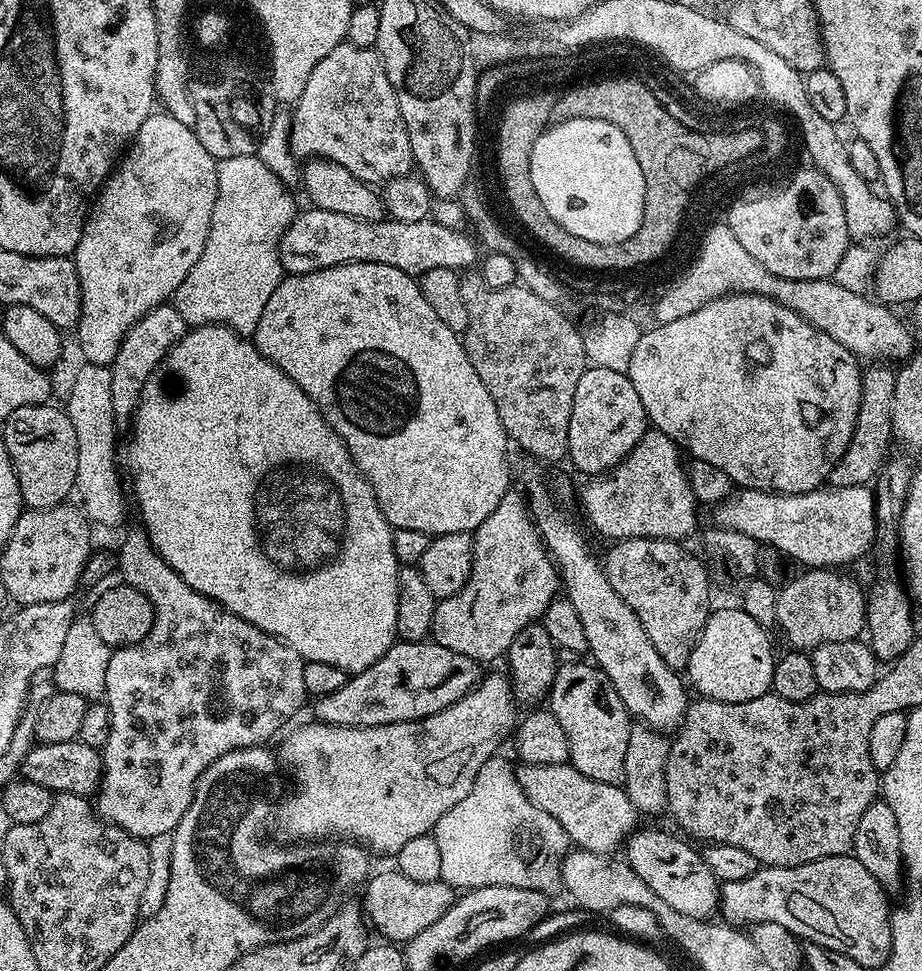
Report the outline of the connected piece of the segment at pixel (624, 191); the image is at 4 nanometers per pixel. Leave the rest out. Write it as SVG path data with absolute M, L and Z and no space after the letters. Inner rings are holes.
M570 118L553 123L545 128L543 134L534 142L534 150L530 154L530 178L534 178L534 190L538 194L538 198L542 198L542 206L546 206L550 218L554 218L554 222L558 222L558 226L570 230L570 234L574 234L578 238L586 238L586 242L622 243L634 234L634 230L638 230L638 226L642 222L644 195L646 194L646 182L642 178L642 166L638 166L638 158L634 158L634 150L631 149L626 134L622 134L622 130L618 126L612 125L608 121L602 121L598 118Z

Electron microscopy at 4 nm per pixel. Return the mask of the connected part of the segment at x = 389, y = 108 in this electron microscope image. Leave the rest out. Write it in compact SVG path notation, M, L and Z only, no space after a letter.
M347 42L334 46L334 50L330 50L330 54L326 54L326 58L322 58L322 62L318 62L318 66L314 66L314 71L310 73L310 78L306 82L306 90L302 90L300 97L294 101L295 108L296 112L291 113L292 133L290 134L290 146L293 155L297 158L319 158L336 162L338 166L346 166L346 170L350 170L350 174L354 174L354 178L358 178L369 186L384 186L389 180L397 180L413 171L414 161L410 150L410 134L406 134L406 122L402 122L402 110L398 110L398 98L394 94L394 86L390 86L390 78L386 78L384 63L375 47L356 48L353 44Z

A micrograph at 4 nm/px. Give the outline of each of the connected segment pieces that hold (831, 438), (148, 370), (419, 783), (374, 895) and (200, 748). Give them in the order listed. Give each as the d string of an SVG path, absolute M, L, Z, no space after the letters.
M733 292L731 296L723 296L694 310L694 314L686 314L686 318L667 322L646 333L634 346L626 374L634 390L638 390L638 398L646 410L651 427L669 436L676 443L676 447L687 453L691 459L718 466L718 470L722 470L722 474L729 476L733 485L740 488L802 494L821 487L831 473L836 471L836 463L838 458L842 458L842 454L846 454L846 446L850 446L854 422L858 418L862 364L850 350L846 350L846 346L834 342L830 334L819 332L817 328L810 326L810 322L806 322L806 318L794 314L794 310L771 300L769 296L759 296L753 292Z
M172 302L159 304L154 310L138 318L134 326L130 326L126 338L122 338L122 346L118 346L118 354L110 365L110 398L114 398L114 414L117 421L131 421L150 374L165 360L172 347L183 338L185 331L186 325L182 314L178 314L176 305Z
M485 675L480 683L467 692L454 706L446 706L446 710L438 710L438 714L430 714L424 720L407 720L397 724L387 724L386 726L366 726L365 728L351 728L350 726L334 726L333 724L321 724L311 722L312 724L300 724L278 747L278 760L281 765L284 764L292 771L292 792L280 804L280 809L275 809L274 824L280 827L281 832L292 842L315 842L321 838L347 838L369 850L373 853L388 852L396 853L399 848L406 846L410 838L427 836L436 827L436 823L446 814L446 810L454 810L466 794L470 794L470 786L474 786L474 778L478 778L478 770L491 756L497 755L501 751L500 743L504 739L513 735L514 729L518 723L518 705L512 695L512 682L507 675L488 676Z
M391 871L380 872L377 876L375 873L367 881L363 889L362 911L367 923L375 931L377 928L385 941L407 942L414 938L414 934L422 934L426 926L438 922L438 918L450 910L454 903L454 889L441 879L434 882L410 882L410 878L403 876L400 871Z
M143 530L130 533L121 542L118 571L123 583L134 586L134 590L142 590L142 594L150 598L150 606L154 610L154 626L150 626L150 634L146 634L142 642L115 649L107 667L102 696L110 714L110 738L106 738L102 749L104 777L101 778L99 789L95 793L94 807L109 824L117 824L122 830L147 842L156 836L171 834L178 826L182 814L186 814L186 806L190 806L192 801L192 787L198 782L206 766L210 766L210 762L218 762L218 758L222 758L222 754L230 754L230 750L267 745L268 739L303 706L304 700L309 699L306 682L302 679L302 670L306 661L298 654L298 650L294 650L277 636L271 636L258 630L258 626L238 618L230 610L226 610L216 601L211 600L209 596L203 596L198 590L186 586L184 579L161 556L156 555L151 542L148 541L148 533Z

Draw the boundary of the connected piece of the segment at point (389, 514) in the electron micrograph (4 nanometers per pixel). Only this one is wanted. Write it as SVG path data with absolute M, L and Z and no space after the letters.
M354 262L330 266L326 270L314 270L310 274L288 274L280 281L278 290L270 294L270 302L266 302L266 310L262 310L262 318L258 318L254 333L256 349L274 366L278 366L292 379L307 396L316 401L316 407L324 416L324 421L331 426L348 447L352 461L358 470L372 484L378 506L393 529L422 531L428 537L445 536L455 532L475 532L490 514L494 514L494 506L502 502L502 498L510 491L508 484L508 448L510 441L502 426L502 418L498 418L498 410L494 406L494 398L490 398L490 390L482 386L482 378L478 378L478 370L470 366L470 358L464 349L463 339L445 326L442 318L434 314L430 302L422 294L417 277L406 274L402 270L394 270L394 266L382 266L378 262Z

